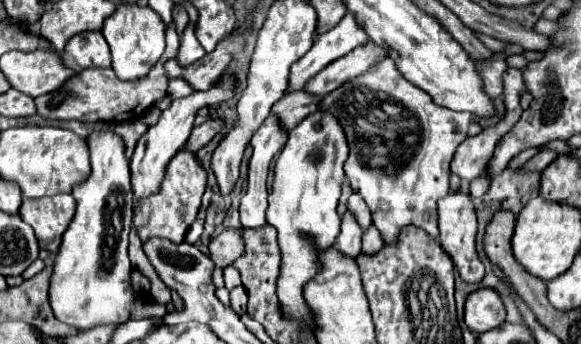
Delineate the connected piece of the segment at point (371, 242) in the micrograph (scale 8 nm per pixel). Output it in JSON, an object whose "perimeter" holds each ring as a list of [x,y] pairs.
{"perimeter":[[[371,225],[371,227],[365,231],[365,235],[363,235],[363,249],[361,249],[361,253],[373,255],[373,253],[377,253],[381,247],[383,247],[383,239],[381,239],[379,231]]]}

